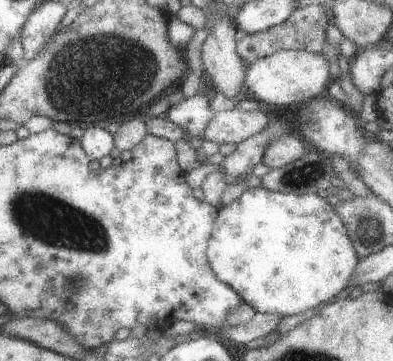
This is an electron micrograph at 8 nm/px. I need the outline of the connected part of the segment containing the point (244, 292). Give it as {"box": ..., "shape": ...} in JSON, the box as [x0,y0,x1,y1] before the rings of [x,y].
{"box":[206,188,359,318],"shape":[[[247,188],[238,198],[235,198],[231,203],[223,205],[219,208],[216,218],[213,222],[213,227],[210,233],[210,238],[206,243],[206,258],[209,268],[213,270],[213,274],[217,276],[219,282],[227,284],[240,298],[243,303],[246,303],[256,313],[275,314],[281,318],[301,314],[309,308],[319,306],[321,302],[325,302],[331,296],[337,296],[341,292],[341,288],[345,288],[349,284],[351,274],[355,272],[359,260],[355,255],[353,244],[347,237],[345,226],[337,214],[333,212],[333,206],[326,202],[323,194],[292,194],[283,193],[278,189],[266,190],[266,188]]]}

